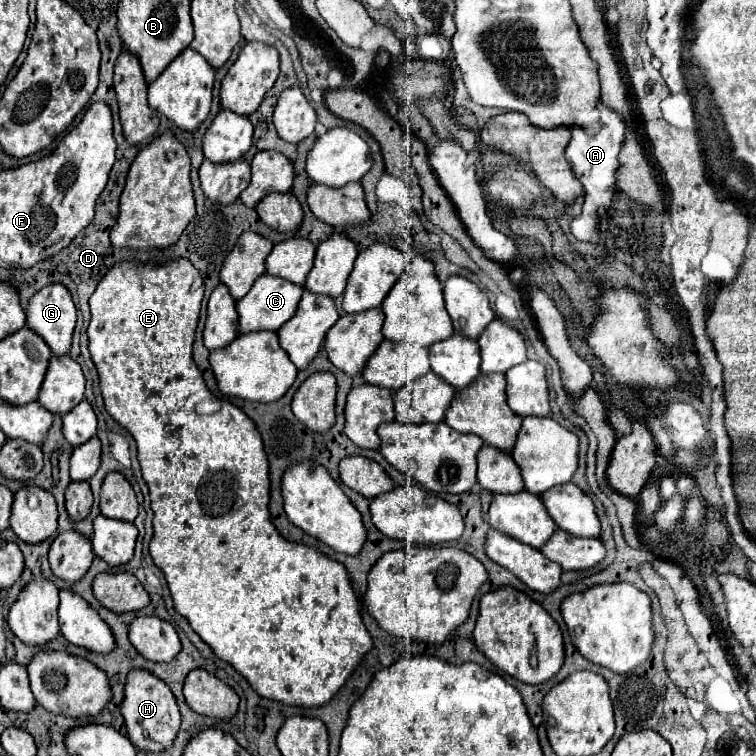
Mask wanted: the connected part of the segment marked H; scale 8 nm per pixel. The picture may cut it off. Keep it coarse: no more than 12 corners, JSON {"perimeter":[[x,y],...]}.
{"perimeter":[[130,669],[120,705],[128,739],[168,749],[180,729],[174,693]]}

